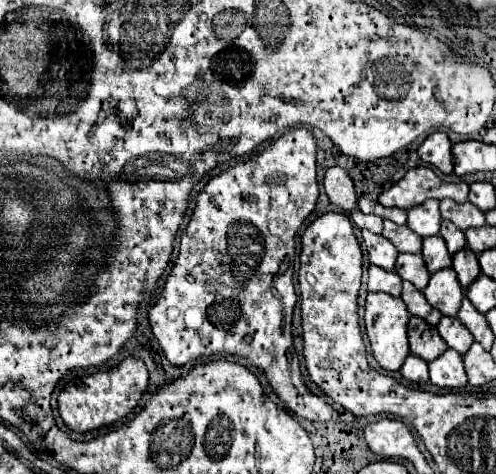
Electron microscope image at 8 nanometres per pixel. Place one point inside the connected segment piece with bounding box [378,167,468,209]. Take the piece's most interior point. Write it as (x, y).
(419, 184)

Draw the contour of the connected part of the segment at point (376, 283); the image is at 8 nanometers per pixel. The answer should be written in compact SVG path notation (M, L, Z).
M376 265L368 267L370 279L368 279L368 291L382 291L382 293L390 293L394 297L400 297L402 291L402 279L396 271L384 271Z

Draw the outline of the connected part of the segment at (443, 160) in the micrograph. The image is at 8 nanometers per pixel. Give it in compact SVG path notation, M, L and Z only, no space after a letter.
M432 133L426 137L426 141L418 147L418 157L424 163L430 163L438 167L442 173L452 173L454 169L454 159L450 155L452 143L446 137L446 133Z

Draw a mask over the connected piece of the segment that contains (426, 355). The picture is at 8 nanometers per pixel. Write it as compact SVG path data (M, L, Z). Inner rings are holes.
M410 317L408 339L410 339L410 351L422 357L424 361L434 361L440 353L448 349L448 345L442 343L442 337L436 331L436 327L428 325L420 317Z

